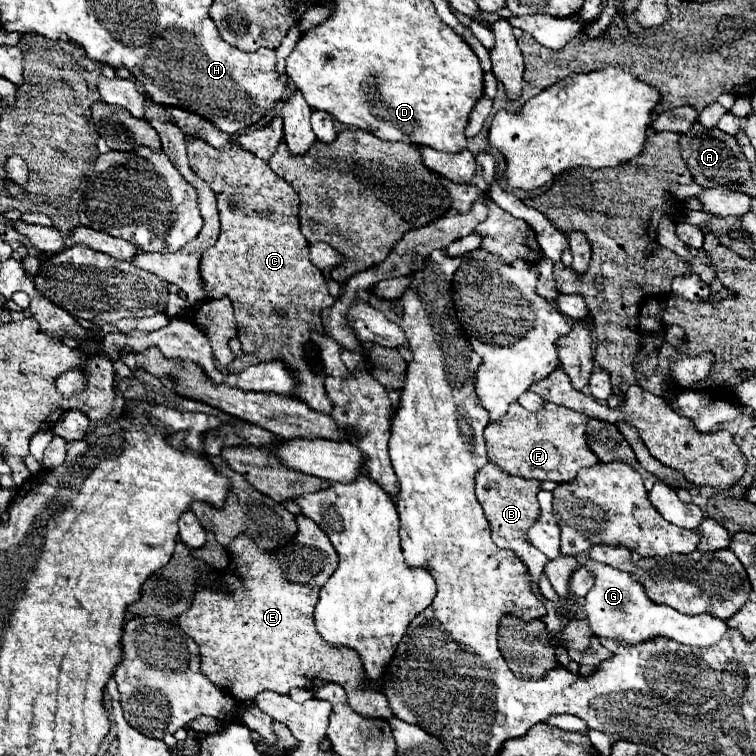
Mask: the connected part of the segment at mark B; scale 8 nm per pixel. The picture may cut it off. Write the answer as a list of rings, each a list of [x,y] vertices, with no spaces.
[[[490,462],[476,472],[476,498],[478,498],[478,502],[486,514],[486,520],[492,528],[492,540],[498,548],[514,550],[524,560],[524,564],[532,572],[532,584],[534,584],[536,592],[538,592],[538,578],[540,578],[548,558],[542,552],[536,552],[536,548],[532,548],[524,540],[524,532],[532,526],[532,520],[536,520],[536,512],[538,512],[536,494],[540,492],[540,488],[542,488],[542,484],[538,480],[510,476],[500,466],[490,464]]]

